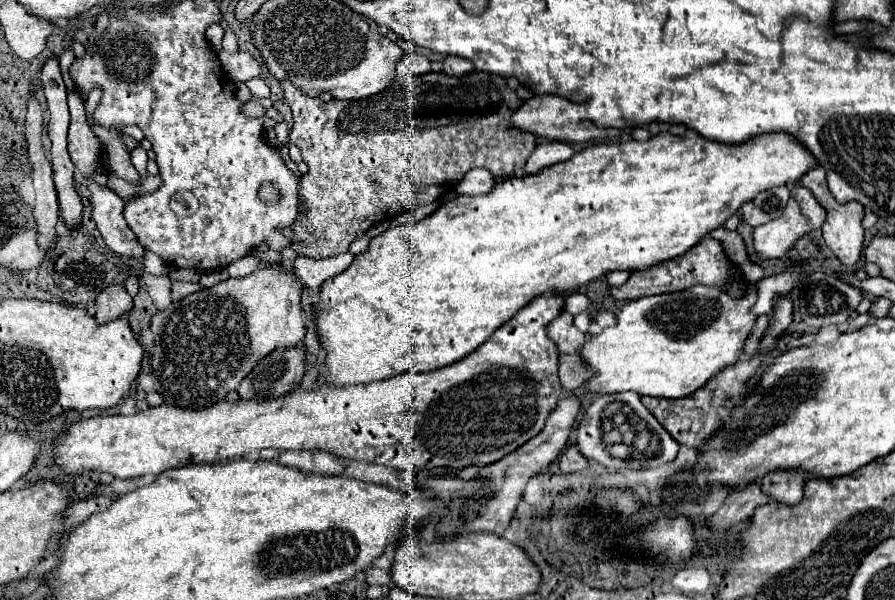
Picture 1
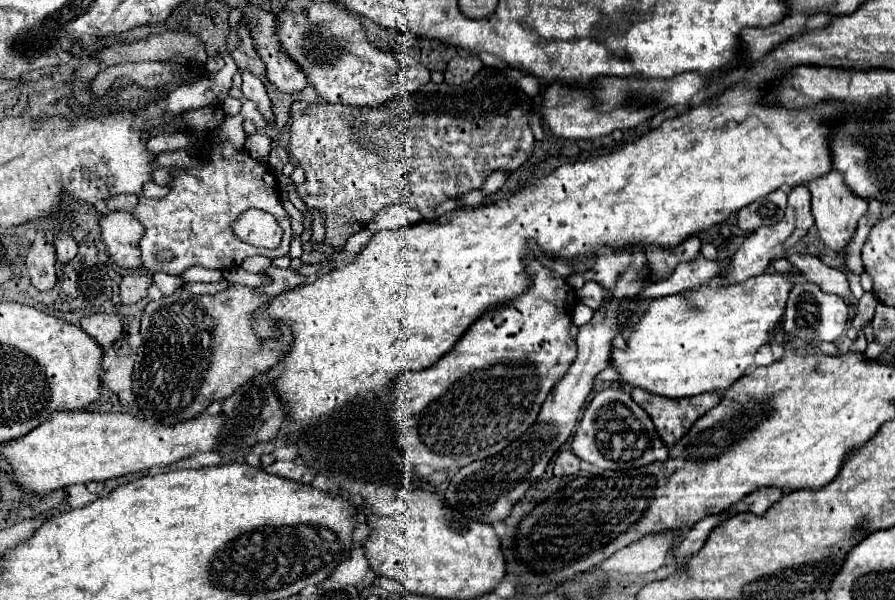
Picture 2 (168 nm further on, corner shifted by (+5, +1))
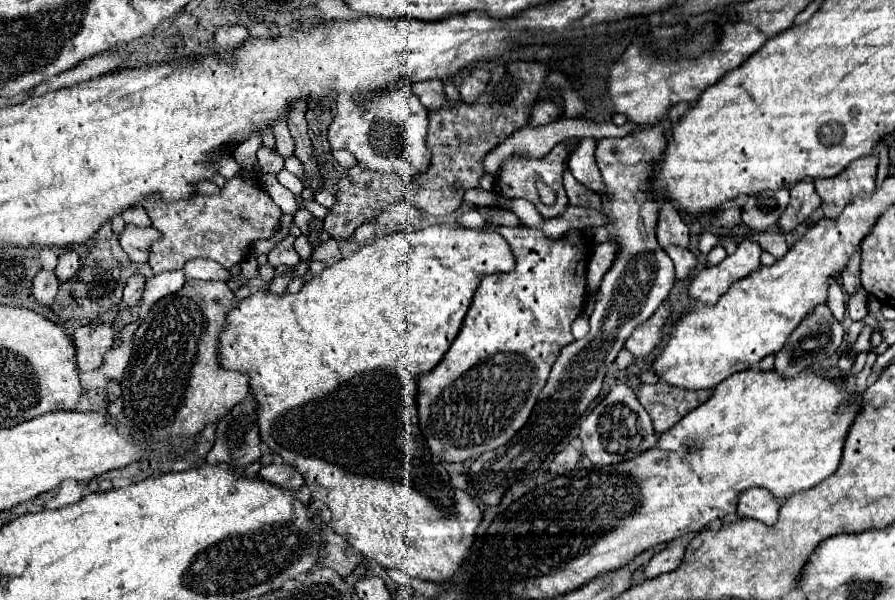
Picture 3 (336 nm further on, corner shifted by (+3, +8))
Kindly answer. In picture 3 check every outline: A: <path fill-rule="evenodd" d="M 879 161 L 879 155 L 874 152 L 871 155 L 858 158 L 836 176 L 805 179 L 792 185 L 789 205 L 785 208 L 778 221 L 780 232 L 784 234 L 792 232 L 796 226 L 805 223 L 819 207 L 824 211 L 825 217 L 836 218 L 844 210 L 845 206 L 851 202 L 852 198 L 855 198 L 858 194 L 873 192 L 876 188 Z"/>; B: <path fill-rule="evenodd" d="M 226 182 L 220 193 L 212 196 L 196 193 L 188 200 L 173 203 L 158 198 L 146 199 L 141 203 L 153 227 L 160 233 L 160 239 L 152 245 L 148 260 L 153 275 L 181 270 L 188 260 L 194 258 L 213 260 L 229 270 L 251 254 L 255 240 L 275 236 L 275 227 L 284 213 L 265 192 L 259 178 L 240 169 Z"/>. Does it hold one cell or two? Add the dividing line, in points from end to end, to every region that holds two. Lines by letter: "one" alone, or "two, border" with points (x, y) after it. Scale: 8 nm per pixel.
A: two, border (814, 179), (814, 190), (821, 199), (820, 207)
B: one

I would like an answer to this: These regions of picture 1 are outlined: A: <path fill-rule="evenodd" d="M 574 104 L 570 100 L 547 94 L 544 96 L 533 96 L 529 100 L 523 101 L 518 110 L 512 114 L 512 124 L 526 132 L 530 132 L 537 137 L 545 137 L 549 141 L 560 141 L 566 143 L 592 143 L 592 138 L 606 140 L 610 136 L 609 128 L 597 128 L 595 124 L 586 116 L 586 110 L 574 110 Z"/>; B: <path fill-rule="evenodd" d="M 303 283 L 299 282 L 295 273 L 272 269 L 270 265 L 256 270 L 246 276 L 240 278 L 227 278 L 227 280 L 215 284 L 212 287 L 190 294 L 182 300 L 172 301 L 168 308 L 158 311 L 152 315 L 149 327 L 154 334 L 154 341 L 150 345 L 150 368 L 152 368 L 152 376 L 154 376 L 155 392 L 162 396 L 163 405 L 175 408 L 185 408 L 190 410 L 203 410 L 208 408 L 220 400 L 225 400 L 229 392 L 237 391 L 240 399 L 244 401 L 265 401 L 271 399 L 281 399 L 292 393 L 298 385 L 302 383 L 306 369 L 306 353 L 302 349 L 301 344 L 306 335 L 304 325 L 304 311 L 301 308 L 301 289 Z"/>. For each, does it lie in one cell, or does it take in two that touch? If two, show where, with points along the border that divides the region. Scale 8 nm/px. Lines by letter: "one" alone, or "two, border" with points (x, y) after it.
A: one
B: two, border (300, 345), (296, 344), (272, 350), (241, 380), (237, 391)

